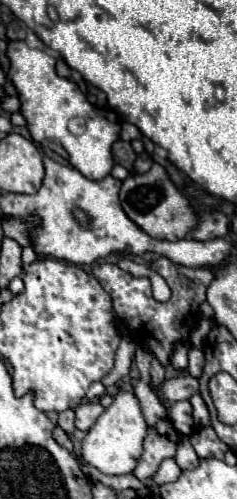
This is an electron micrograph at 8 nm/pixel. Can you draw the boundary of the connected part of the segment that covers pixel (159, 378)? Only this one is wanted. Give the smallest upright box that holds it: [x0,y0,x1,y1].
[151,358,165,390]

